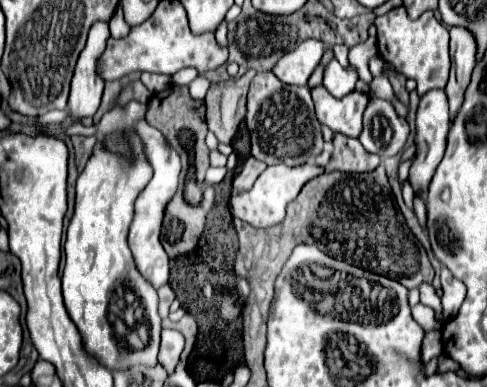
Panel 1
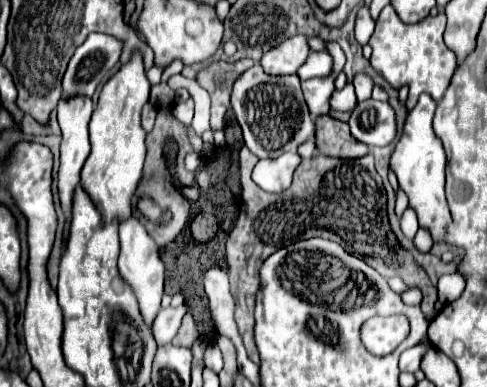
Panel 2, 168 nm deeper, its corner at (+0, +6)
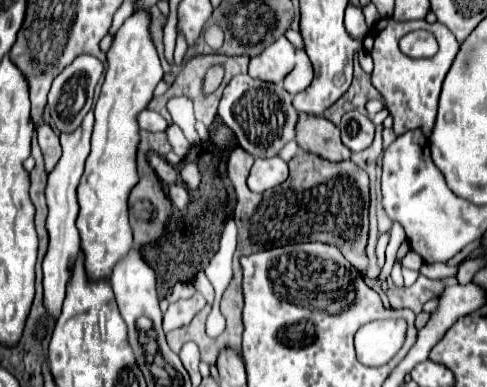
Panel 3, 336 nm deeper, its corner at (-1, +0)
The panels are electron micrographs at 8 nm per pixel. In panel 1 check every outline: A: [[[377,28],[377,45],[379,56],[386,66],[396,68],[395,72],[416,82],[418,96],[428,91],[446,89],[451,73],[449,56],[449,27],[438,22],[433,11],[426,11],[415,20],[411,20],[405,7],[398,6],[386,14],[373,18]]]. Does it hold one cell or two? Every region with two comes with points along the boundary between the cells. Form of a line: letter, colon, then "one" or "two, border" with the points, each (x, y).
A: one

